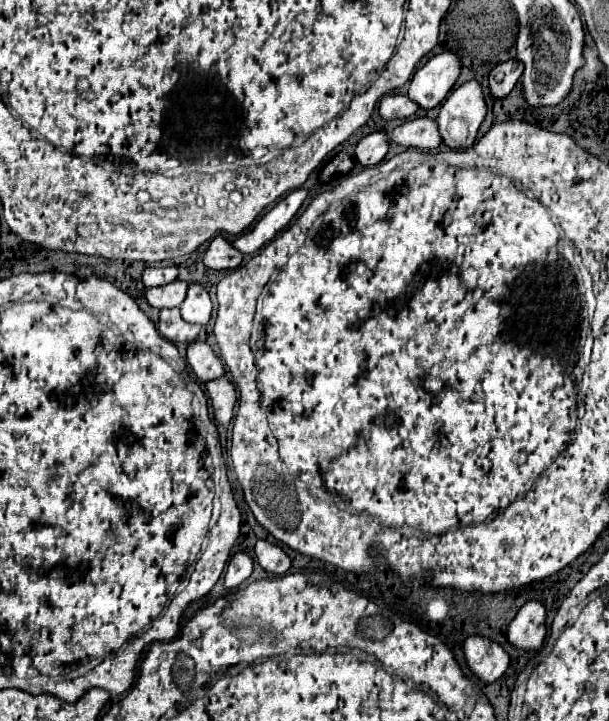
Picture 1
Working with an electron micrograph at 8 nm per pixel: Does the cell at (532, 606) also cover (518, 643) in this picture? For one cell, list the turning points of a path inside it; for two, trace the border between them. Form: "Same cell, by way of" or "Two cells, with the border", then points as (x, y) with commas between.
Same cell, by way of (520, 636)

